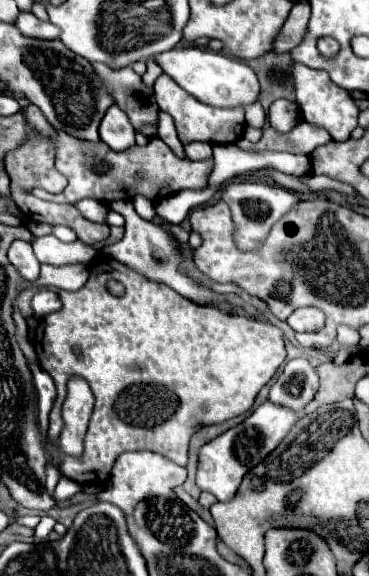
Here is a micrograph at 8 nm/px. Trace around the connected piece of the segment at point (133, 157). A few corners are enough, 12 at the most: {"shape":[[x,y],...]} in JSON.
{"shape":[[57,132],[61,194],[75,204],[157,200],[207,186],[213,162],[151,138],[113,152]]}

